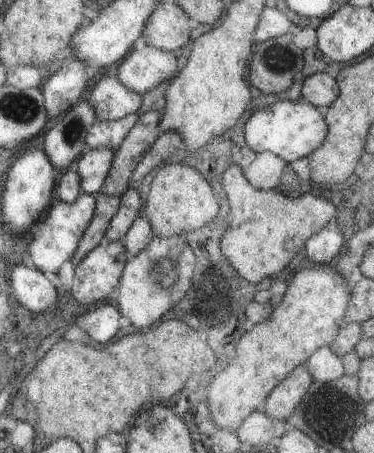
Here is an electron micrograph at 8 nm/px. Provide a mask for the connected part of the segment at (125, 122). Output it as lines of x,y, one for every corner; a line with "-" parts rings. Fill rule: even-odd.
135,112
112,121
93,121
93,124
86,130
84,144
90,149
103,147
113,152
135,124
137,118
138,115

